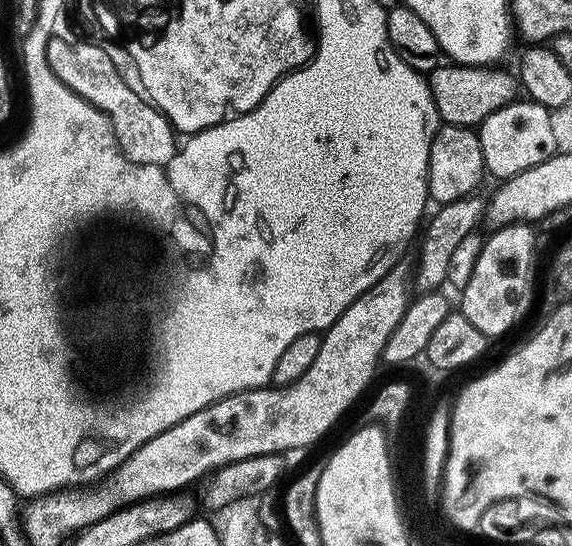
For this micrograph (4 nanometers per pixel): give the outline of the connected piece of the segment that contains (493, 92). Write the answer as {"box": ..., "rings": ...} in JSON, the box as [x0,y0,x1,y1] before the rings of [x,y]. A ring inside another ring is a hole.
{"box":[427,64,519,128],"rings":[[[444,64],[445,66],[437,66],[433,71],[428,71],[427,77],[429,80],[429,87],[431,88],[431,96],[435,100],[435,108],[439,112],[439,116],[441,117],[442,123],[447,126],[468,126],[470,128],[480,127],[480,124],[483,120],[487,118],[487,116],[491,116],[491,112],[495,112],[499,108],[503,108],[509,102],[514,101],[518,97],[519,94],[519,82],[516,77],[513,78],[508,74],[505,70],[497,70],[501,68],[494,68],[493,66],[459,66],[456,64]]]}

